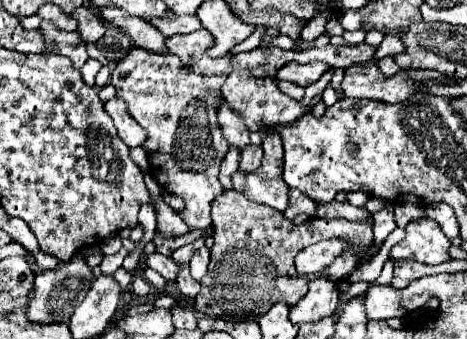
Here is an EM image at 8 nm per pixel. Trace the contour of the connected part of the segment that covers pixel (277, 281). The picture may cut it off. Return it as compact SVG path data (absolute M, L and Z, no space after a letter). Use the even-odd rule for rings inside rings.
M224 190L214 202L212 202L212 226L214 226L214 246L210 250L212 258L210 258L210 266L208 266L208 274L200 280L202 290L196 296L196 310L200 310L206 316L218 316L224 320L258 320L262 314L266 314L266 310L270 310L270 306L274 306L276 302L286 302L288 306L294 306L300 298L306 296L308 292L308 284L314 278L320 278L322 274L332 278L332 280L344 280L348 278L356 266L360 266L362 254L366 248L370 248L372 244L372 224L356 224L356 222L346 222L346 220L326 220L326 218L308 218L304 224L292 224L284 218L282 212L258 204L258 202L250 202L244 194L236 192L236 190ZM322 240L344 240L348 246L342 252L340 258L336 258L336 262L326 268L320 274L298 274L294 268L294 258L300 250L304 250L310 244L322 242Z

